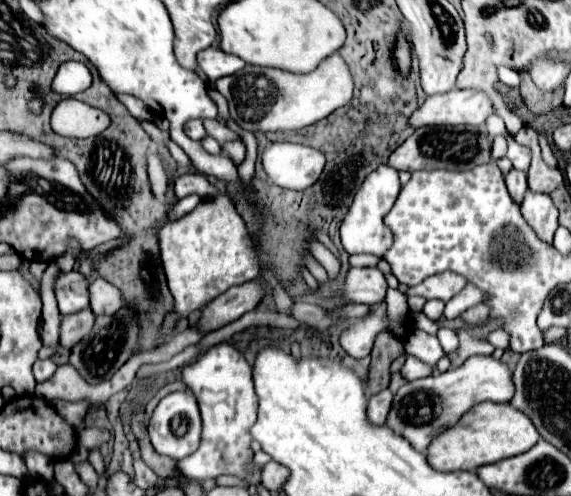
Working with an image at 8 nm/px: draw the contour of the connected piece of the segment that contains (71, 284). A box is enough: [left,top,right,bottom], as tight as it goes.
[53,272,89,314]

